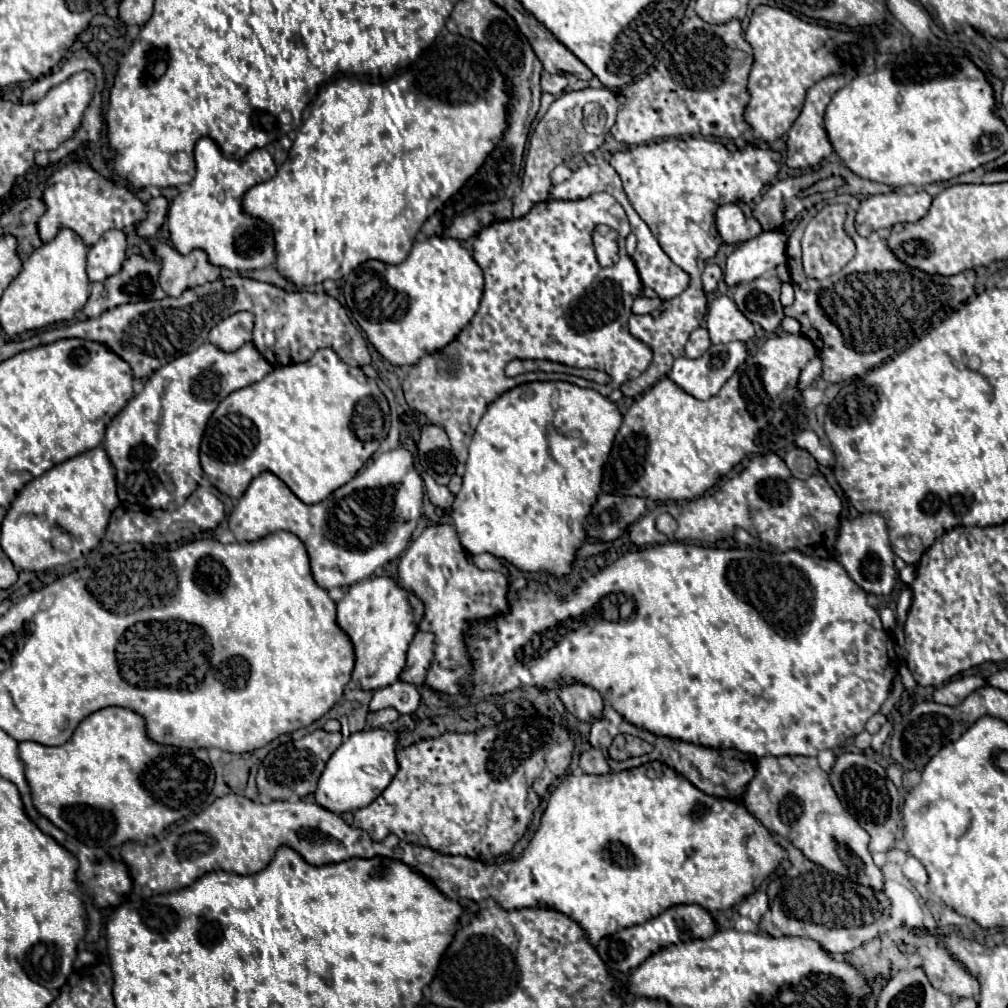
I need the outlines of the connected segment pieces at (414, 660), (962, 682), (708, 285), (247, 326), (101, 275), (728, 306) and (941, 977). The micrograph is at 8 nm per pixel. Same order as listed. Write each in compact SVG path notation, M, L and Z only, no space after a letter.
M416 632L410 648L408 648L408 656L406 656L406 666L400 674L402 682L408 684L424 684L424 674L428 672L428 666L432 662L432 642L434 636L428 632Z
M962 676L958 680L950 680L942 688L936 688L934 702L946 704L946 706L958 706L966 696L970 696L974 690L988 686L986 678L982 676Z
M706 264L704 272L702 272L704 292L714 292L720 280L722 280L722 270L720 270L720 266L718 266L718 264Z
M236 312L224 318L220 324L216 324L210 330L208 340L224 352L234 352L242 344L252 340L252 328L254 328L254 316L250 312Z
M108 230L98 244L88 248L86 274L90 282L102 282L120 272L126 258L126 236L122 230Z
M718 296L710 302L706 314L706 328L712 344L748 342L754 338L754 324L740 314L736 304L728 296Z
M920 946L916 948L916 954L922 958L920 968L928 976L930 984L938 988L940 992L952 996L954 1000L958 998L978 998L980 984L976 978L972 978L960 962L956 962L946 948L940 946Z

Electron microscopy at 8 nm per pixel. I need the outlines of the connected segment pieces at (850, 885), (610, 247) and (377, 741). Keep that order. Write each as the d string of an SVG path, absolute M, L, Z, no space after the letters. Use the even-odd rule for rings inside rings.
M772 834L774 840L786 850L790 868L768 884L770 908L760 920L760 934L772 936L800 936L820 944L824 952L850 952L858 944L878 936L878 926L884 920L888 900L882 892L872 892L848 878L842 878L814 862L810 862L800 850L788 840ZM858 906L860 906L860 928L858 928Z
M598 226L594 230L594 248L596 248L598 262L602 266L612 266L612 264L618 262L618 242L616 242L616 238L618 238L618 234L610 226Z
M370 728L352 734L326 762L316 790L316 802L330 812L354 812L376 800L398 772L396 764L398 734L384 728Z

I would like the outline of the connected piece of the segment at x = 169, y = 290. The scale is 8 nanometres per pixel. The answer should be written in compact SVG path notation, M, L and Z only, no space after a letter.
M156 244L154 254L160 258L158 282L168 296L180 296L186 288L212 282L220 276L220 268L208 262L204 250L180 254L168 244Z

